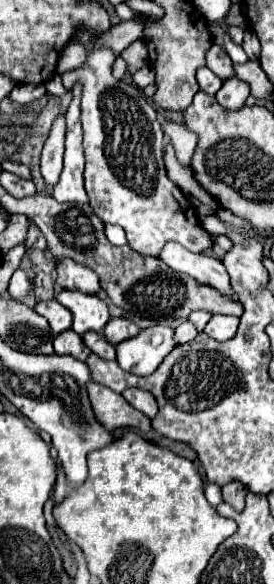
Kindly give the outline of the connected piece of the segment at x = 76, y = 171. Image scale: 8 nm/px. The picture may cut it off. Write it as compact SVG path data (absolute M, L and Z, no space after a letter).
M76 83L72 89L73 99L65 114L67 133L63 156L63 171L59 181L51 189L51 197L59 203L87 203L87 193L83 187L83 130L80 121L82 85Z

